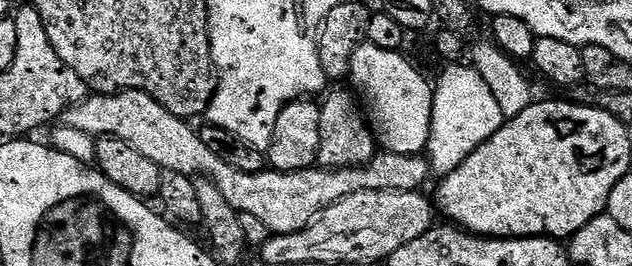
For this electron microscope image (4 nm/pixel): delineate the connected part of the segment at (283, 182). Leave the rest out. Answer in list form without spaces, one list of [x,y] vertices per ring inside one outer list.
[[[125,89],[122,93],[90,95],[87,96],[85,101],[81,101],[80,104],[73,106],[69,111],[71,113],[67,117],[65,114],[64,117],[65,124],[76,127],[76,131],[84,131],[96,139],[99,137],[115,137],[124,143],[128,143],[128,147],[136,147],[136,151],[142,152],[147,159],[152,159],[152,163],[156,163],[165,172],[183,173],[195,179],[209,179],[212,183],[216,183],[216,187],[220,187],[220,193],[224,195],[224,199],[228,199],[228,203],[232,203],[232,207],[237,213],[252,215],[256,219],[262,220],[264,227],[268,227],[271,234],[291,233],[308,227],[308,223],[313,221],[316,215],[320,215],[320,211],[332,207],[332,203],[336,203],[348,195],[356,195],[356,191],[408,191],[409,193],[416,193],[423,188],[422,184],[429,177],[432,177],[430,163],[425,156],[417,153],[396,155],[385,151],[378,151],[366,165],[349,169],[315,167],[295,173],[276,173],[273,171],[245,173],[244,171],[236,171],[236,167],[228,167],[224,163],[224,159],[216,159],[216,155],[212,155],[212,150],[205,145],[204,139],[200,139],[195,126],[190,126],[193,124],[189,120],[172,115],[172,111],[168,111],[163,105],[156,103],[156,99],[152,99],[152,95],[141,93],[139,89]]]

